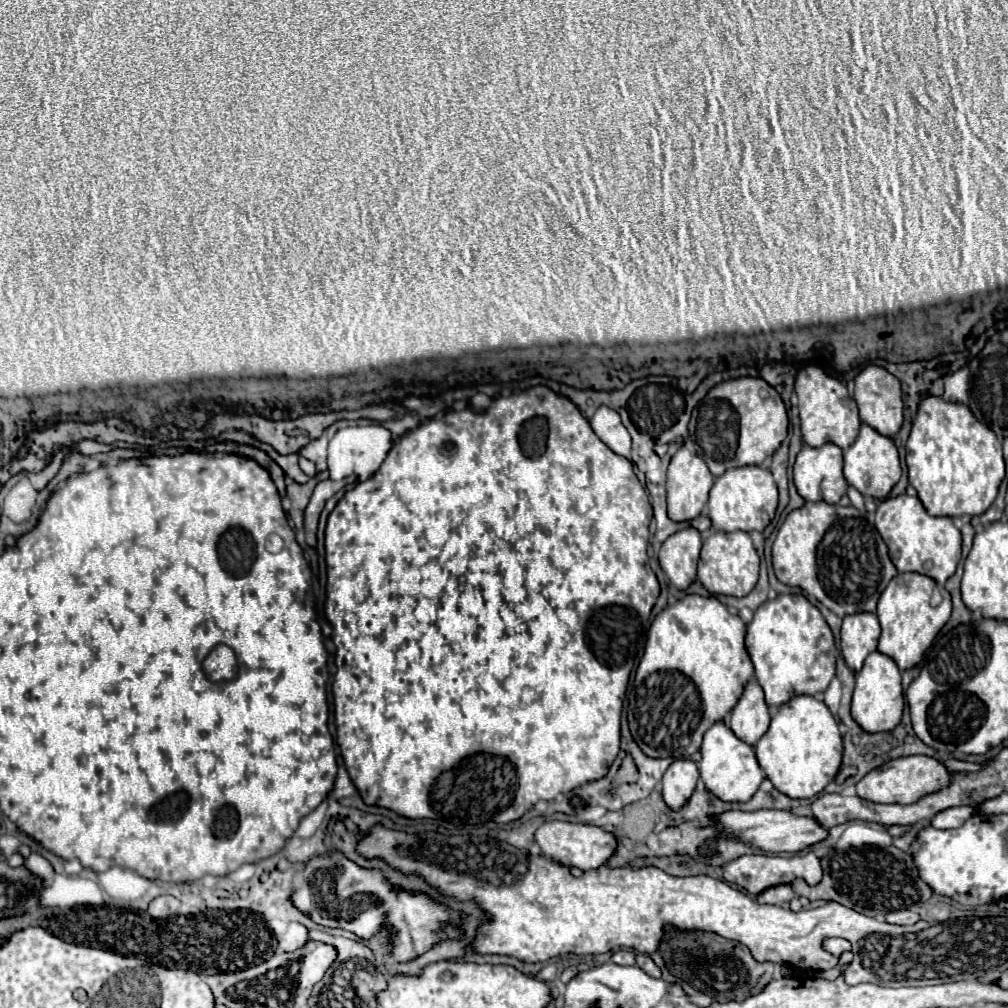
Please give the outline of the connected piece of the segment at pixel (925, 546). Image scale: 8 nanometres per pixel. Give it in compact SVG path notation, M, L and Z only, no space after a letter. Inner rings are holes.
M900 495L896 499L884 499L876 511L876 529L888 545L888 553L898 573L922 573L944 585L956 571L960 561L962 537L950 517L932 517L924 511L918 497Z

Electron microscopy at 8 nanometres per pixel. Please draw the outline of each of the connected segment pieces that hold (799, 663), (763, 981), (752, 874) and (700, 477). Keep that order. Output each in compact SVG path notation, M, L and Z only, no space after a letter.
M778 595L774 601L766 601L764 605L758 607L758 611L754 613L754 619L748 623L748 631L746 631L746 651L752 659L752 665L754 665L754 677L756 681L760 683L760 687L764 689L766 693L766 703L768 707L780 707L780 703L788 703L788 699L792 699L792 695L816 695L816 693L824 693L834 677L834 671L836 671L836 645L834 645L834 637L832 637L832 631L828 627L828 623L824 621L824 617L820 615L820 611L802 595Z
M668 929L660 945L660 955L666 959L666 965L672 975L684 979L688 985L710 995L718 1003L740 1001L758 995L774 979L772 963L758 963L748 947L718 937L714 933L702 933L702 931L682 933L676 929Z
M812 851L796 853L796 855L790 855L790 857L744 855L744 857L738 857L736 861L728 863L724 867L724 879L728 883L734 883L734 885L746 889L752 895L758 895L758 893L762 893L768 887L782 885L782 883L792 883L794 879L804 879L808 885L816 885L822 879L822 867L820 867L820 859Z
M680 447L668 465L668 517L676 523L688 523L696 519L712 489L714 475L708 471L706 463Z

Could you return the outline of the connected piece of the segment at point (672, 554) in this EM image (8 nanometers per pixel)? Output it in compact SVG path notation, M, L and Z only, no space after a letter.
M686 527L674 535L670 535L660 547L660 567L668 575L670 583L686 591L696 579L696 563L700 557L702 537L696 529Z

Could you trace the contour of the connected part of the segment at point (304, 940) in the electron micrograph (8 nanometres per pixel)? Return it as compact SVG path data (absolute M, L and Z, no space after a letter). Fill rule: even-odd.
M290 923L286 933L278 941L280 941L282 951L296 951L296 949L308 945L310 935L308 935L308 929L302 923Z

